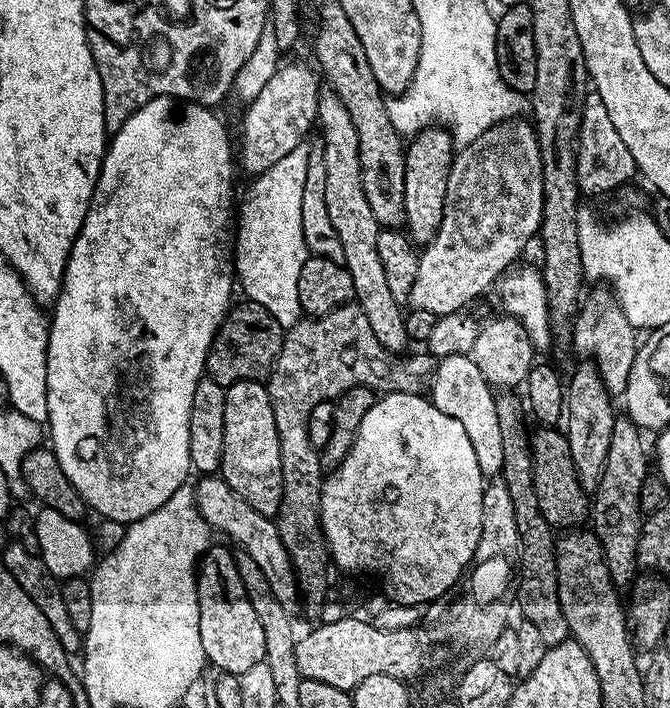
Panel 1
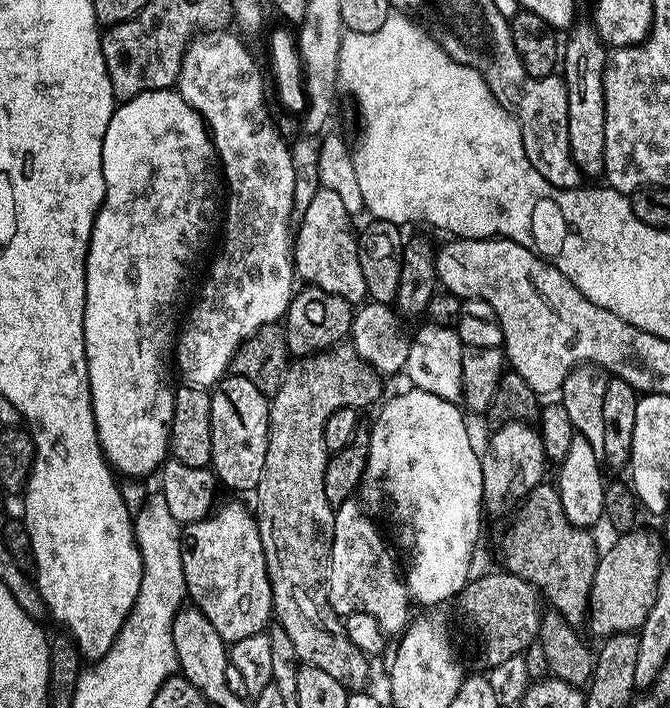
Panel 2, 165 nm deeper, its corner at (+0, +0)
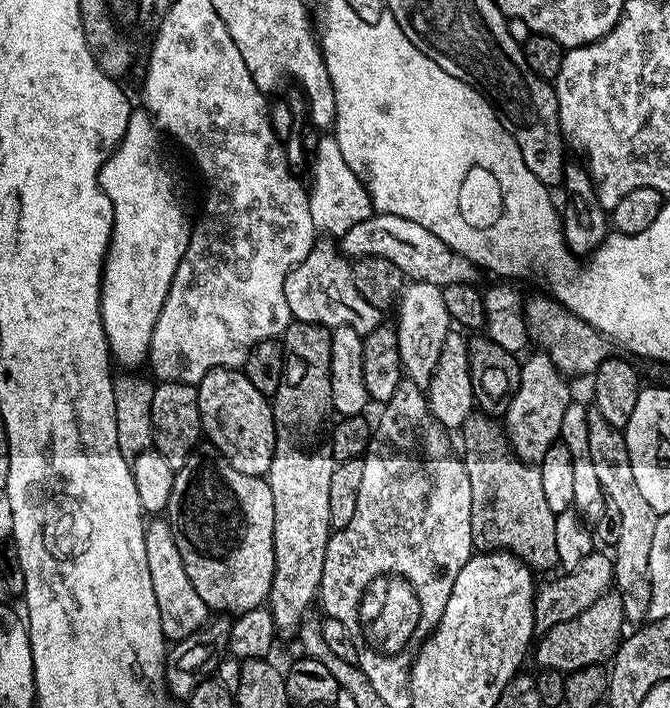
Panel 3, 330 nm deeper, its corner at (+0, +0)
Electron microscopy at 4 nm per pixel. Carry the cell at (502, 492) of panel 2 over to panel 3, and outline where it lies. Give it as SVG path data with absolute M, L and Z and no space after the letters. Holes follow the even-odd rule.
M539 355L540 356L530 357L528 361L525 359L523 363L521 363L520 385L518 386L518 390L512 393L508 402L508 410L502 417L503 423L506 425L508 441L512 444L516 455L519 456L524 463L533 466L539 465L541 458L546 454L546 450L550 450L550 446L560 440L562 414L566 414L570 403L570 397L568 397L569 381L566 379L564 373L557 370L554 362L548 355Z

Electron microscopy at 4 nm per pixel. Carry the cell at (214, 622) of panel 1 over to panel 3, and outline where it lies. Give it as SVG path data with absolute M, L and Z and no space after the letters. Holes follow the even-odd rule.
M201 443L198 450L192 452L190 458L186 458L184 465L175 469L166 512L168 525L172 527L174 534L174 542L178 545L178 554L182 554L182 566L186 566L186 575L190 578L190 582L194 582L198 598L206 602L209 610L216 614L239 614L261 607L267 601L274 578L274 494L270 494L270 486L264 476L251 476L242 474L242 470L234 470L234 466L230 466L228 459L215 451L211 443Z

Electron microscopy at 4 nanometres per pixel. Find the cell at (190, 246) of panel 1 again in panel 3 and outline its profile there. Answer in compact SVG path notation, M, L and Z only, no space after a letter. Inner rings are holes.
M143 110L133 111L120 145L112 149L100 167L100 185L114 210L112 237L108 243L108 257L104 260L104 279L100 281L102 326L106 330L108 351L113 361L117 365L125 364L128 370L139 369L136 367L147 361L154 322L158 322L158 314L162 314L162 302L166 302L170 282L174 282L174 270L178 270L178 262L182 254L186 254L192 233L188 212L183 202L176 200L176 180L167 162L160 160L160 139L162 133L152 117Z

